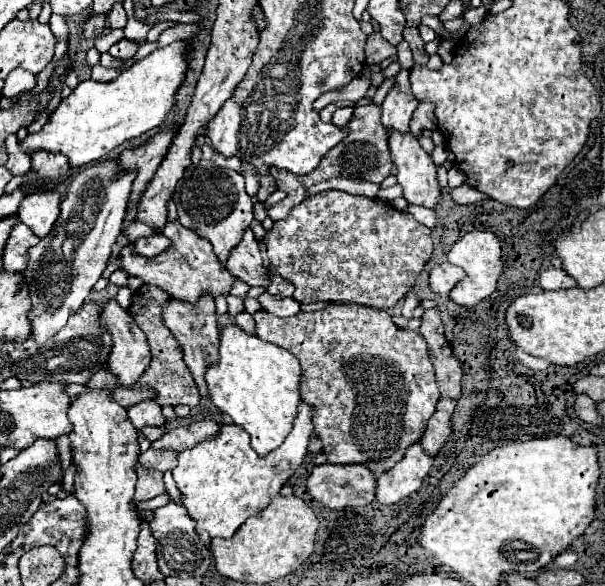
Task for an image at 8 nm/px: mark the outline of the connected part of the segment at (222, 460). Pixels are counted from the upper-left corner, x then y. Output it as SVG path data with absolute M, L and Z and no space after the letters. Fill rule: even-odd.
M302 403L298 407L298 417L294 421L292 433L286 437L286 441L280 445L280 449L276 449L274 453L270 453L264 459L260 459L256 455L256 451L250 445L250 435L244 429L238 429L238 425L222 425L218 437L214 437L210 441L204 441L202 445L194 445L194 447L190 447L190 449L186 449L178 455L178 465L174 467L172 473L174 473L174 481L176 481L176 485L180 489L180 495L182 495L180 505L186 507L188 515L196 521L198 531L206 531L210 537L230 539L246 523L248 517L260 513L262 509L266 509L266 505L270 505L270 501L280 493L280 489L290 479L290 475L304 461L308 441L310 441L310 433L314 429L312 413L314 413L314 409L306 403Z

